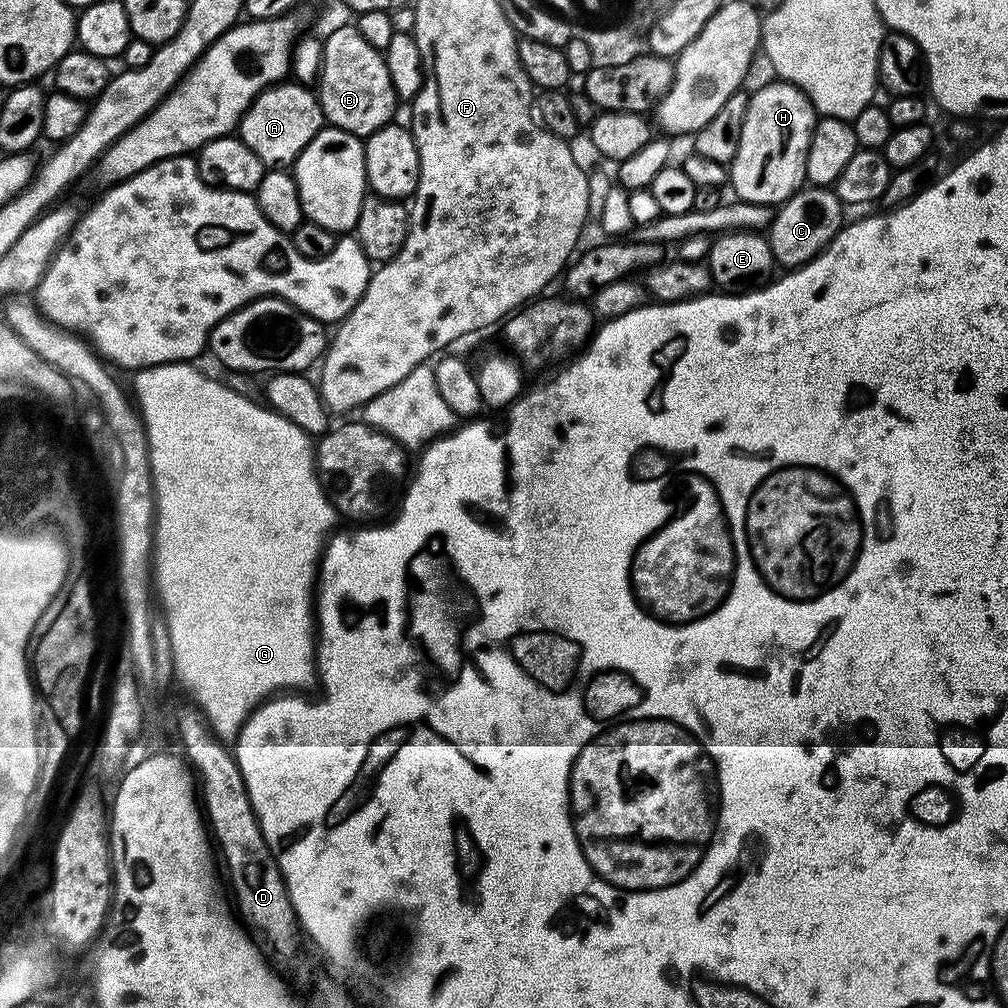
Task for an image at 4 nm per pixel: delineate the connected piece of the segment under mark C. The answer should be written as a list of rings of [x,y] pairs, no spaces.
[[[805,186],[784,201],[772,213],[772,223],[766,228],[766,237],[775,263],[781,269],[791,270],[809,264],[827,248],[846,223],[846,205],[836,197],[831,187]]]

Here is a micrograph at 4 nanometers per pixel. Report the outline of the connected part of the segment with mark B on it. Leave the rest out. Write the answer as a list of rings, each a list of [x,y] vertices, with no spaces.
[[[352,24],[331,29],[323,37],[323,41],[324,61],[318,70],[318,76],[320,76],[318,99],[325,121],[331,127],[341,128],[361,138],[367,138],[370,134],[374,134],[374,130],[393,123],[394,118],[388,115],[388,112],[392,113],[394,117],[397,115],[398,101],[394,82],[390,82],[390,70],[384,72],[386,68],[384,53],[379,52],[374,46],[370,46],[370,42],[366,42],[366,38],[362,38],[360,31]]]

